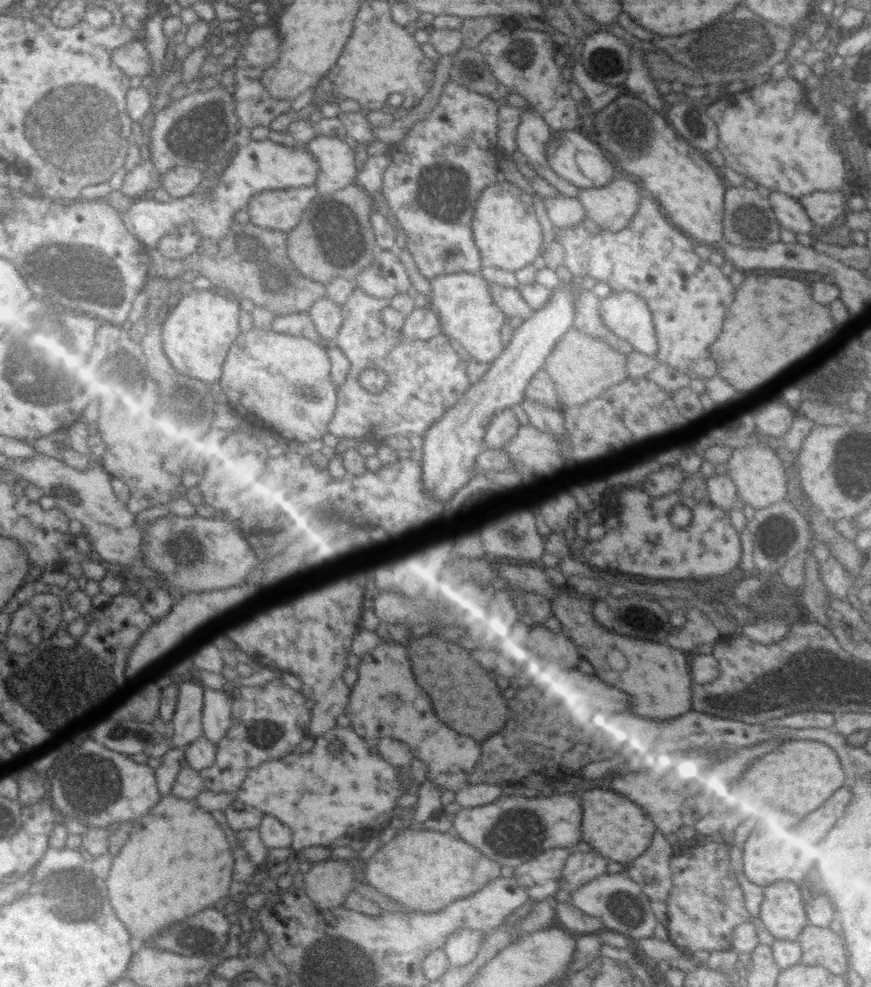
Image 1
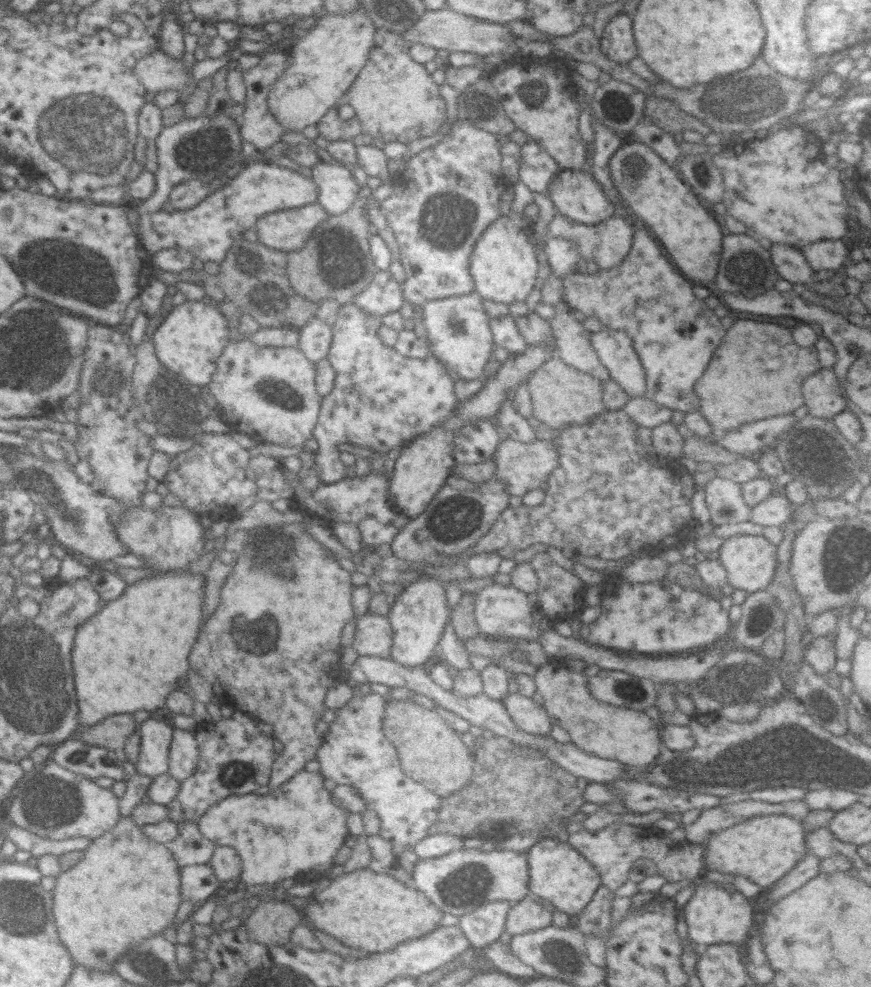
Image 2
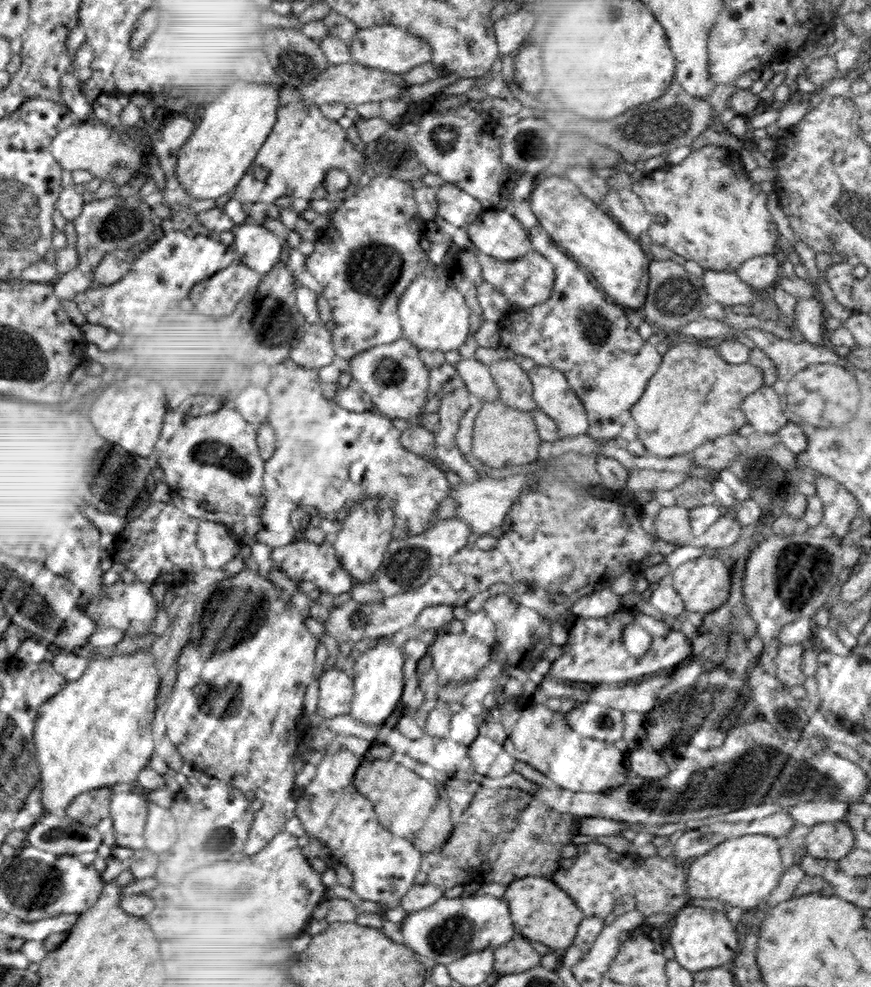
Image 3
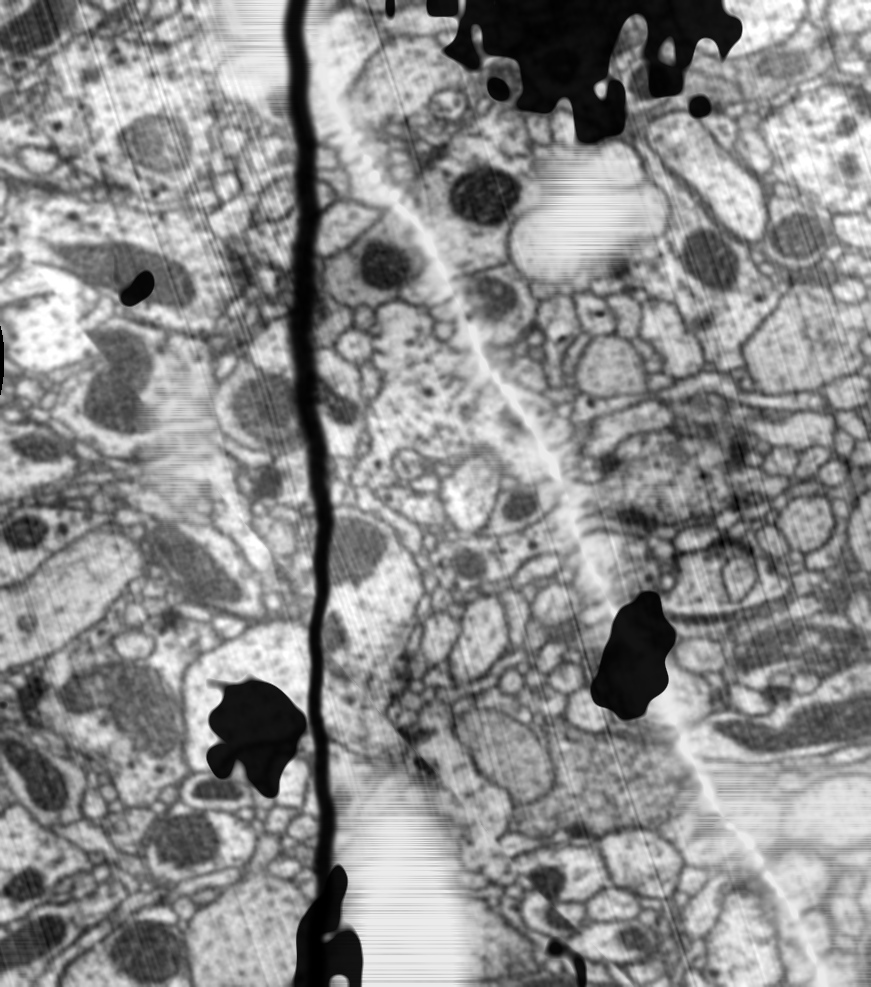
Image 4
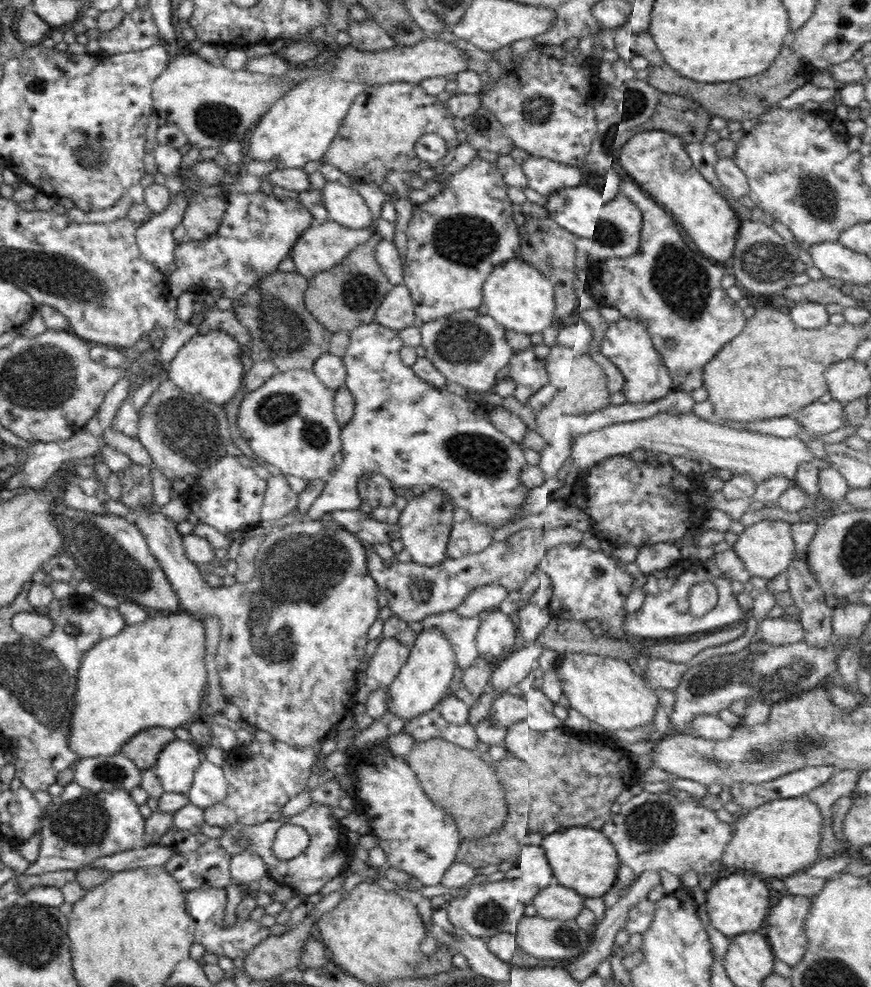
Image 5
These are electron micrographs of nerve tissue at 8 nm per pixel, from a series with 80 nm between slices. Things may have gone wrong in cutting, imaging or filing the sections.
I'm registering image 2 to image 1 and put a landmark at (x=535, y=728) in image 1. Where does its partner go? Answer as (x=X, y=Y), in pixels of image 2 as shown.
(x=495, y=782)

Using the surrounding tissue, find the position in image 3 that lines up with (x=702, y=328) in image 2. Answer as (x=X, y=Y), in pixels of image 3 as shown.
(x=637, y=355)

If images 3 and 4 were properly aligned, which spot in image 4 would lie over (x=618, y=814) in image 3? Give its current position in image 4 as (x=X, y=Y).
(x=711, y=750)

